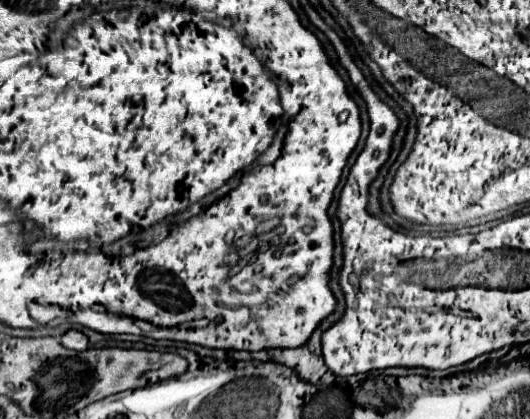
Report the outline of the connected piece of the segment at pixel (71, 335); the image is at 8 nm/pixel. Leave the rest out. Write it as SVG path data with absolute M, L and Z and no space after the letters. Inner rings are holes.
M67 330L61 338L61 344L73 350L85 350L89 346L89 340L81 330Z

